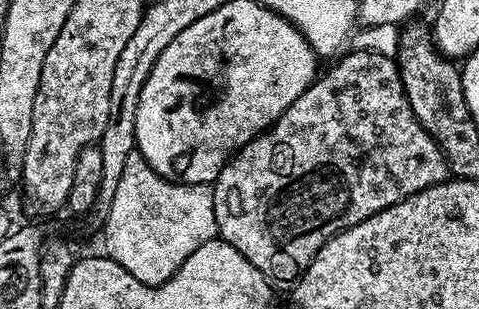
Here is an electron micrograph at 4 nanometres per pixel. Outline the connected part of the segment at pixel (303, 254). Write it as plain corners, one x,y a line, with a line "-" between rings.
359,47
355,53
348,53
339,56
333,62
335,65
323,77
321,74
317,79
311,81
310,86
292,103
292,107
288,107
288,111
284,111
284,115
280,115
280,119
274,122
266,132
252,138
244,148
233,154
220,171
217,181
213,182
212,185
216,223
221,240
227,241
232,247
236,247
236,251
245,255
266,278
274,283
277,281
297,282
298,278
317,258
320,247
324,247
324,243
330,237
337,235
341,229
352,227
356,223
360,223
364,219
368,219
372,215
376,215
380,211
424,191
428,187
439,185
448,177
446,157
440,151
437,143
430,138
428,131
424,131
424,127
418,122
412,107
408,103
402,81
398,78
397,60
375,53
374,50
365,47

